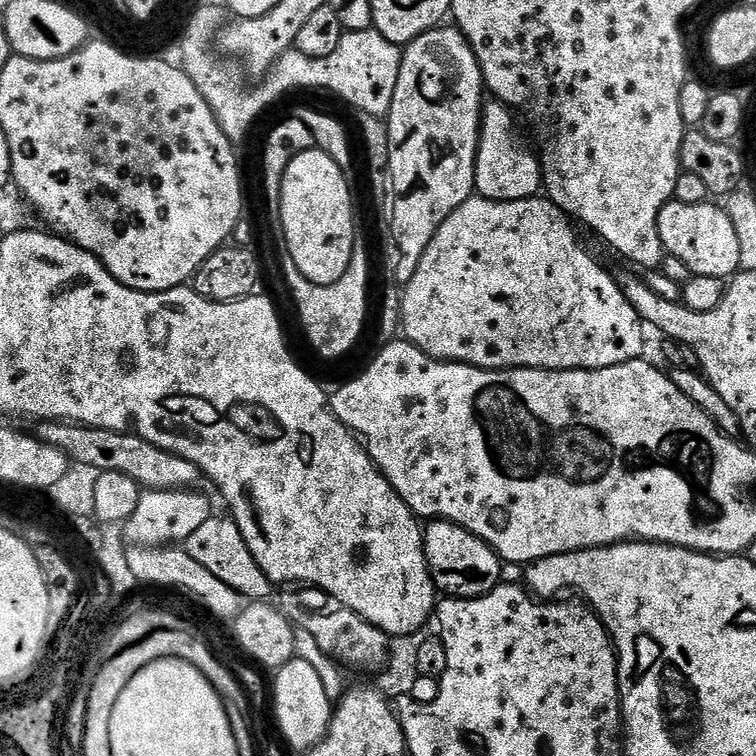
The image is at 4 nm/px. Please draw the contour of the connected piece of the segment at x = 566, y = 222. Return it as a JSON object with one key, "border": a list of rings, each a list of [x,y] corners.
{"border":[[[476,194],[472,199],[462,202],[442,222],[442,226],[434,234],[430,246],[426,246],[426,254],[422,254],[422,262],[418,262],[418,270],[414,270],[414,278],[403,285],[400,301],[400,323],[403,335],[414,346],[418,346],[425,354],[435,360],[447,360],[453,364],[469,364],[475,368],[549,368],[551,372],[565,372],[571,368],[605,368],[618,366],[627,360],[641,359],[644,344],[640,339],[646,333],[640,316],[630,306],[619,283],[580,245],[576,237],[573,221],[568,213],[539,195],[525,200],[487,200]]]}

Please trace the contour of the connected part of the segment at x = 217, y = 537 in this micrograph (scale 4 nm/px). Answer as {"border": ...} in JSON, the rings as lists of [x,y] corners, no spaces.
{"border":[[[213,516],[208,522],[197,528],[193,534],[190,534],[182,547],[185,552],[190,554],[190,558],[201,563],[206,570],[214,574],[219,581],[230,586],[243,599],[250,602],[264,602],[272,598],[274,585],[266,578],[265,572],[250,554],[249,547],[246,546],[245,539],[242,538],[235,520],[226,516],[225,518]]]}

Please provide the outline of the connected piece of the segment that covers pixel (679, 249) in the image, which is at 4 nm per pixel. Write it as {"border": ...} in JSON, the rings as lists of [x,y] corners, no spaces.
{"border":[[[673,199],[658,214],[658,234],[664,243],[665,253],[684,262],[693,276],[727,281],[741,271],[734,222],[730,222],[723,207],[715,208],[712,202],[683,204]]]}

